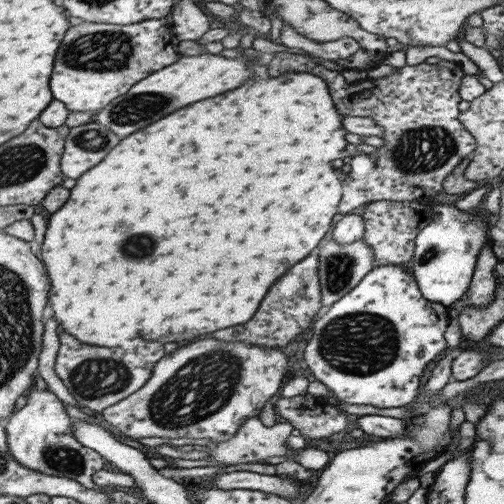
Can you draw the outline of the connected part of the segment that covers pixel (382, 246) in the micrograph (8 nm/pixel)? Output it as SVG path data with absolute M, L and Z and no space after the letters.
M423 200L369 202L361 209L359 213L365 222L363 240L374 252L376 267L398 266L412 260L420 226L424 226L424 222L428 220L430 209L430 203Z

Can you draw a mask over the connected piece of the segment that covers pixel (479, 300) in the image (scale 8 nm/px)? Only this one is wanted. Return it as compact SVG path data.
M490 242L478 254L476 269L472 276L466 296L453 305L456 312L461 312L467 306L482 308L494 300L497 290L497 279L494 277L495 266L498 264L496 254L492 251Z

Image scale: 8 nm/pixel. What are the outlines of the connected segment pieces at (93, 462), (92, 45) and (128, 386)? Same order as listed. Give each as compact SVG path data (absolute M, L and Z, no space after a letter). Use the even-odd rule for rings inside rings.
M35 386L26 392L26 398L24 407L11 414L5 427L8 446L16 462L42 474L76 479L88 489L102 492L115 489L117 485L99 486L92 481L92 475L102 470L104 458L78 442L65 403L50 389L37 389Z
M165 17L145 19L144 22L128 26L84 21L68 30L56 54L50 90L54 98L64 102L66 108L72 112L97 112L118 95L126 94L139 80L178 61L182 55L180 50L176 50L177 43L178 38L171 31L171 24Z
M62 332L54 370L80 407L87 406L100 413L141 389L152 376L154 364L162 356L164 356L164 346L160 342L148 342L144 338L136 338L134 346L128 348L124 346L104 348L78 342L74 336Z

